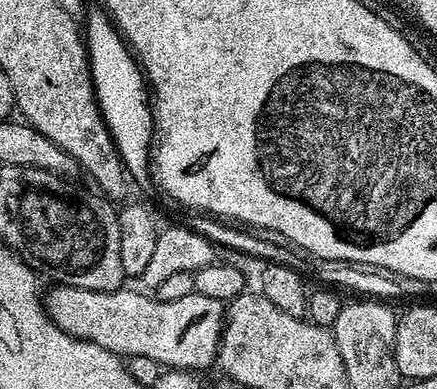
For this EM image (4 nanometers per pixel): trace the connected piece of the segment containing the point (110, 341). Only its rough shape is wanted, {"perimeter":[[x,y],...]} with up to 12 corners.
{"perimeter":[[55,284],[47,316],[120,358],[216,363],[224,301]]}

